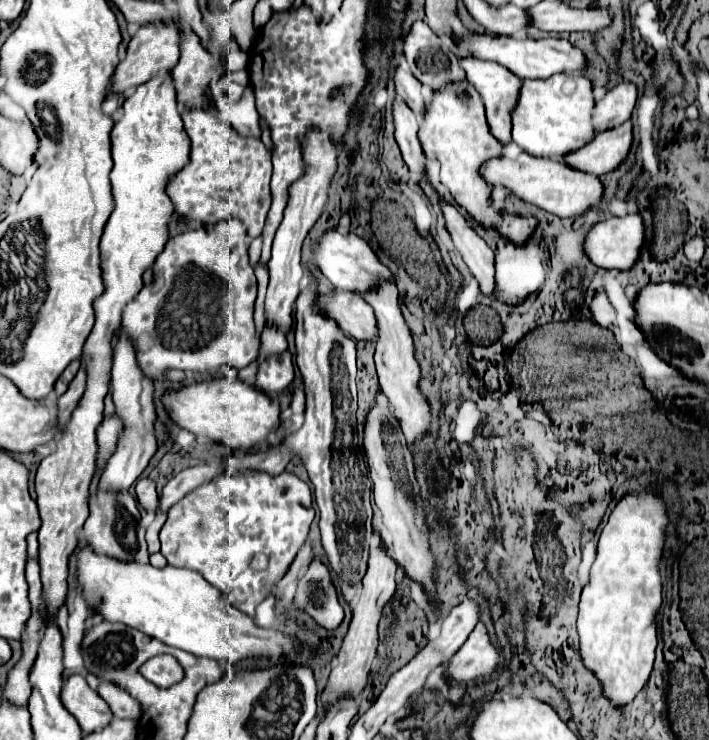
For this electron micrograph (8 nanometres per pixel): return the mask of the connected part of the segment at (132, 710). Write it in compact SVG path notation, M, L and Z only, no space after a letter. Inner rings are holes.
M99 684L99 696L109 704L115 718L138 719L141 716L141 706L127 692L121 692L115 684Z

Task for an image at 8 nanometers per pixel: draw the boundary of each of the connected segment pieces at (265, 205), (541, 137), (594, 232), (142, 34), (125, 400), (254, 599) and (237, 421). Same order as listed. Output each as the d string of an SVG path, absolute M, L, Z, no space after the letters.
M183 108L181 118L191 140L191 152L185 168L173 174L167 184L167 196L175 212L187 218L199 218L205 224L219 224L229 218L241 220L249 240L257 238L271 204L271 152L261 138L241 136L229 122L213 116L211 108Z
M555 74L545 80L523 80L517 104L511 110L513 142L531 156L545 156L559 160L565 152L587 144L595 132L591 124L593 86L583 74Z
M639 214L607 218L597 222L585 234L583 250L599 268L625 270L637 260L643 242L643 220Z
M147 24L141 26L139 32L131 38L127 46L127 56L117 64L109 92L111 94L121 94L127 88L133 88L137 84L143 84L151 76L155 76L161 70L171 70L179 60L179 26L175 24Z
M125 332L119 334L119 340L115 344L113 370L111 370L111 400L115 404L115 414L123 422L123 430L117 442L117 450L109 458L105 472L99 478L99 484L105 490L129 490L157 450L157 434L153 428L157 416L153 404L153 380L149 380L149 376L141 372L133 342Z
M257 470L221 474L219 478L213 478L211 482L205 482L199 488L191 490L169 510L167 524L161 528L159 534L161 554L167 558L169 564L177 568L191 568L203 574L203 578L209 584L213 584L225 594L227 602L233 608L237 608L247 616L253 616L257 604L261 604L271 594L275 580L283 576L291 566L297 550L303 546L309 534L309 526L313 518L315 518L315 508L313 508L311 490L303 480L299 480L291 472L281 472L277 476Z
M211 378L193 382L181 390L167 390L161 396L161 404L179 428L221 442L233 450L259 446L279 424L279 402L241 380L227 382L225 378Z

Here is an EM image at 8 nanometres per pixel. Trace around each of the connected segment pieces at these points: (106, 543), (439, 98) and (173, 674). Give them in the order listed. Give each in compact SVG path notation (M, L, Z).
M97 488L95 494L89 494L89 518L83 526L87 542L93 546L95 552L105 552L107 556L117 556L119 560L137 560L147 564L149 562L149 552L145 548L145 530L141 530L141 514L137 500L129 492L105 492Z
M467 80L447 84L443 90L433 92L433 100L429 104L425 104L425 114L423 114L423 120L419 126L419 142L423 146L423 154L429 160L439 162L441 184L451 192L455 202L459 206L463 206L473 220L481 220L481 224L493 224L493 206L489 202L491 188L489 188L489 184L479 180L481 176L477 176L477 168L481 168L481 164L485 164L485 160L489 160L489 156L501 156L503 146L497 144L497 138L491 136L487 120L485 120L485 108L483 108L483 104L477 102L477 90Z
M159 654L159 656L153 656L149 658L143 666L141 666L141 674L153 682L155 686L159 688L167 688L167 686L173 686L177 682L183 680L185 672L181 668L181 664L169 656L169 654Z

